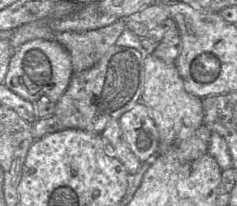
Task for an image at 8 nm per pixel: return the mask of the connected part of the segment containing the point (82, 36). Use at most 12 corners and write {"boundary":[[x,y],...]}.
{"boundary":[[125,20],[86,32],[56,32],[74,72],[94,66],[126,28]]}

